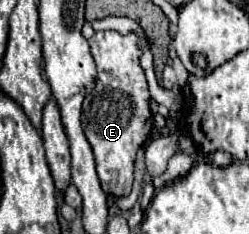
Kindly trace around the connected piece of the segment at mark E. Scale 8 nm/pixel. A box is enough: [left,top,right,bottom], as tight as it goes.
[82,30,154,198]

